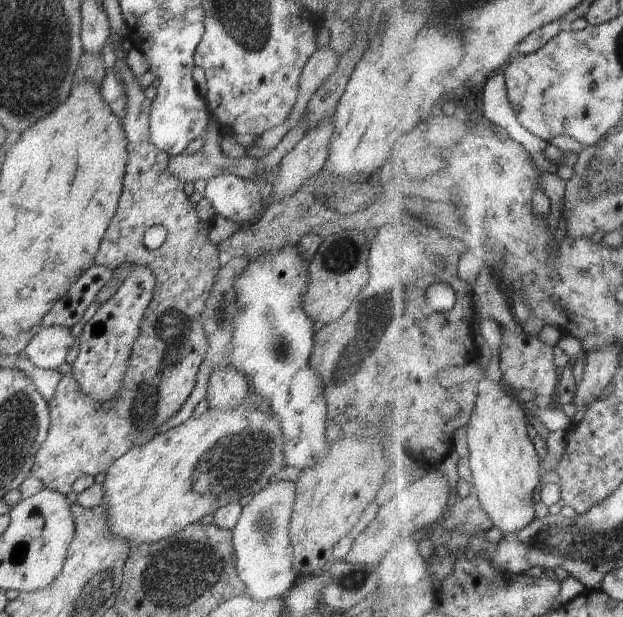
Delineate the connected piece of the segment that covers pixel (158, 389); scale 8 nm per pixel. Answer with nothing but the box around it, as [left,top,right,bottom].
[31,33,220,495]

